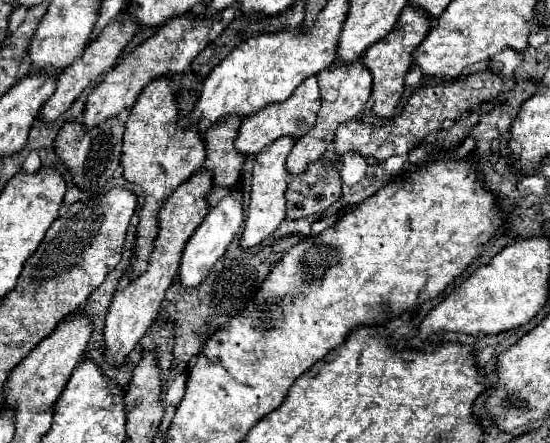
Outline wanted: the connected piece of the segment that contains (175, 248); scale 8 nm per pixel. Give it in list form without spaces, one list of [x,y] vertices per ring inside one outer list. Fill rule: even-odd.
[[[207,170],[195,172],[187,182],[183,182],[171,194],[171,198],[161,208],[159,234],[155,240],[155,248],[149,256],[149,268],[141,276],[137,276],[133,282],[129,282],[127,288],[113,294],[113,302],[107,312],[105,330],[103,330],[103,334],[105,334],[103,358],[109,366],[121,368],[125,358],[129,356],[129,352],[139,344],[139,340],[147,334],[151,324],[157,320],[165,292],[173,284],[173,280],[179,272],[179,258],[183,254],[183,248],[209,210],[207,200],[205,200],[209,188],[211,188],[211,172],[207,172]]]

